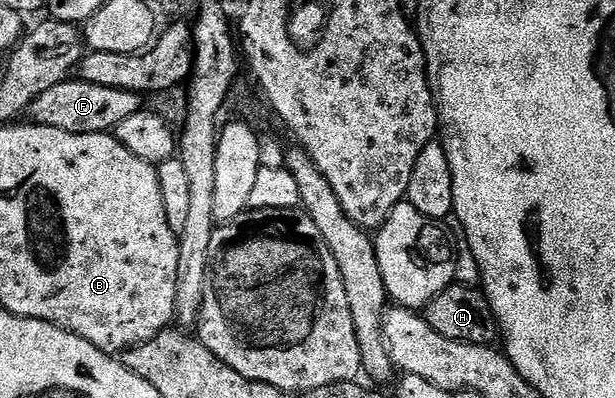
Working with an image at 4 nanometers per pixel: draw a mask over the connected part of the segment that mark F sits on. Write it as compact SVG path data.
M66 80L47 88L28 108L28 117L36 126L63 128L72 134L103 134L116 131L127 116L143 109L142 95L127 92L123 88L103 88L103 84L91 84L80 80Z

